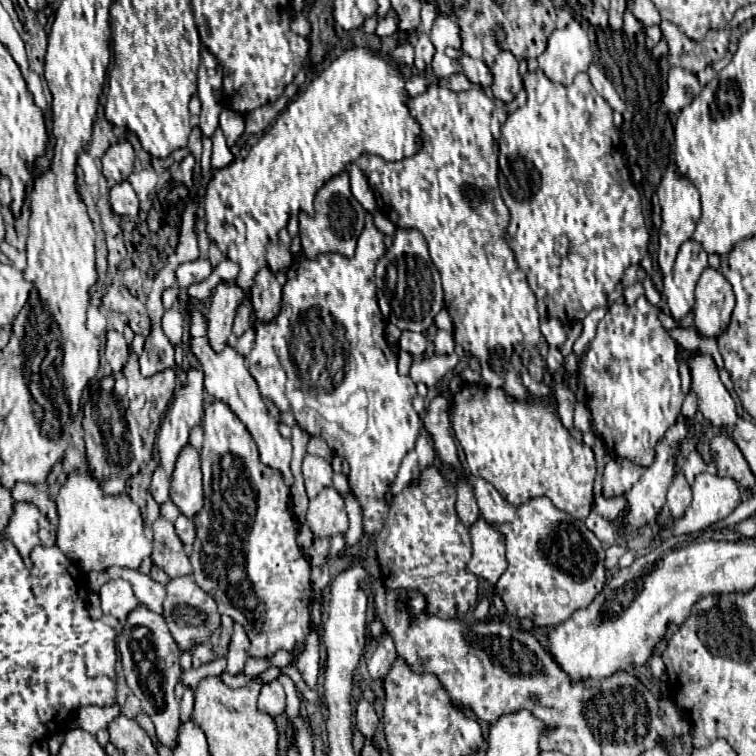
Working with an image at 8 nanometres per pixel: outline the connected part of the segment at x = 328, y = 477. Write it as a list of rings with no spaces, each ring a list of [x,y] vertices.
[[[307,454],[303,460],[303,478],[305,478],[305,488],[307,496],[315,498],[323,488],[333,484],[333,468],[331,462],[321,458],[321,456],[311,456]]]

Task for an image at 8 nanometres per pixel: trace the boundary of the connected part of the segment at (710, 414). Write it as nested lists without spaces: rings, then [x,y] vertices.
[[[709,354],[695,356],[689,360],[691,370],[691,388],[697,392],[699,410],[713,426],[729,426],[729,404],[733,398],[719,380],[717,366]]]

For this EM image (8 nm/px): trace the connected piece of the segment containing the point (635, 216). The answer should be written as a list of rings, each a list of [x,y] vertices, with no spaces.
[[[535,70],[535,72],[523,74],[523,86],[527,92],[527,102],[525,102],[525,106],[517,108],[515,112],[511,112],[507,116],[505,124],[501,126],[501,138],[499,138],[499,170],[507,182],[503,188],[503,200],[509,208],[509,226],[505,228],[505,240],[511,246],[519,268],[527,274],[527,282],[537,298],[537,310],[539,310],[541,322],[547,318],[559,318],[563,324],[573,324],[573,322],[583,320],[593,308],[599,308],[607,302],[607,296],[613,292],[613,288],[623,278],[625,268],[629,268],[631,264],[635,264],[643,258],[647,244],[649,244],[649,234],[647,234],[645,220],[641,214],[641,202],[639,202],[641,196],[631,180],[631,174],[629,174],[629,170],[623,162],[621,150],[619,150],[621,136],[619,136],[617,128],[613,126],[613,110],[595,92],[593,84],[589,82],[589,76],[577,74],[571,86],[561,86],[561,84],[551,82],[541,70]]]

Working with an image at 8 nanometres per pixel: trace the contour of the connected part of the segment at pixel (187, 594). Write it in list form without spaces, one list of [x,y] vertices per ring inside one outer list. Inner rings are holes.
[[[179,576],[169,580],[167,598],[163,602],[163,616],[181,650],[191,650],[195,644],[207,642],[211,632],[221,626],[221,616],[217,612],[215,600],[195,584],[193,576]]]

